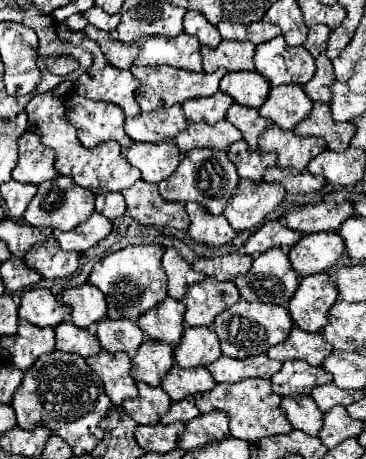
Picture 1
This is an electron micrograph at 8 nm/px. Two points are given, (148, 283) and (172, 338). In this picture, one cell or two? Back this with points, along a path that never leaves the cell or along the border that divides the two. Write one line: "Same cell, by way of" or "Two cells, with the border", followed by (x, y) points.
Two cells, with the border (136, 321), (139, 320), (139, 318), (143, 316), (144, 313), (150, 312), (159, 304), (162, 304), (168, 297)

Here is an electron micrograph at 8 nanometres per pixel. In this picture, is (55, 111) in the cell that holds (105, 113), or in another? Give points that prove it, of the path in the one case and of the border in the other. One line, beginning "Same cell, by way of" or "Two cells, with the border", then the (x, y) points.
Two cells, with the border (67, 98), (66, 119), (71, 123), (71, 126), (75, 127), (77, 136), (85, 148), (93, 149), (105, 142), (115, 141), (123, 150)

